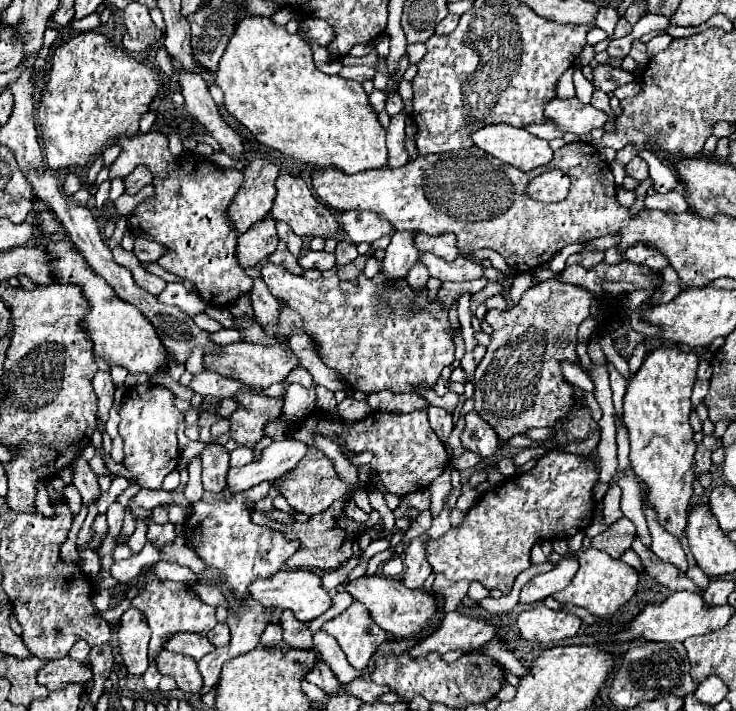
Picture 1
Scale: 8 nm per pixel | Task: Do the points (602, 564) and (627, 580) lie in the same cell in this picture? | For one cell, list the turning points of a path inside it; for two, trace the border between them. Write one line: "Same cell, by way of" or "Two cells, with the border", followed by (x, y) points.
Same cell, by way of (614, 571)

